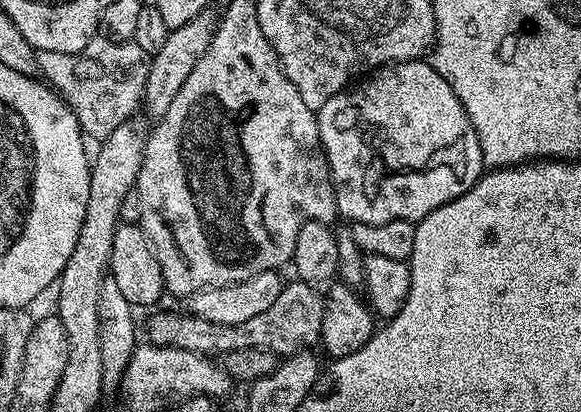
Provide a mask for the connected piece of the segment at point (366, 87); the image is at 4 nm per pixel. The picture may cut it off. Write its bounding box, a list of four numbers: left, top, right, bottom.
[316,60,484,224]

